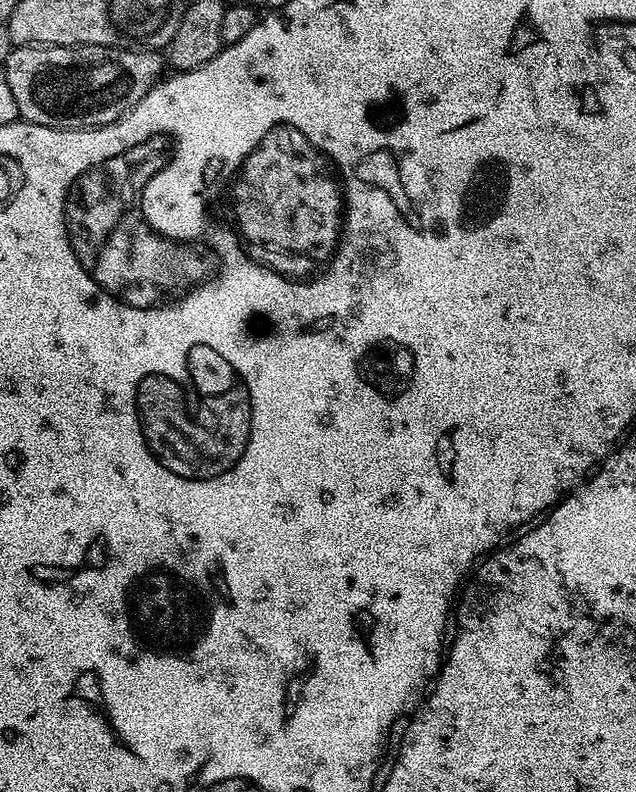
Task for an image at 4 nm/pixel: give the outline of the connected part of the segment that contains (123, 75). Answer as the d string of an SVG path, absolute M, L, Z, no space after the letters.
M22 44L13 47L9 56L2 61L2 70L6 74L6 83L9 84L15 101L18 102L20 120L29 124L37 124L38 126L50 126L51 128L97 128L98 126L106 126L110 122L114 122L120 116L125 116L135 104L142 102L145 94L161 79L165 68L166 64L162 59L161 53L156 50L107 48L106 46L90 46L89 44L81 44L75 48L59 48L53 44Z

